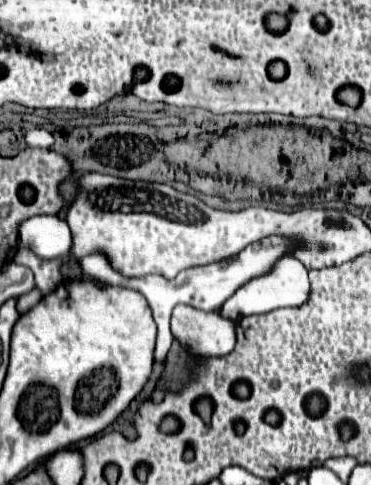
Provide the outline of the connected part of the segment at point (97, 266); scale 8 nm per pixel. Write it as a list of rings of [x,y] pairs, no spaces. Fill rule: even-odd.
[[[270,235],[262,241],[256,241],[252,245],[248,245],[244,251],[240,251],[238,255],[212,263],[212,265],[204,265],[204,267],[192,267],[192,269],[184,269],[178,273],[178,277],[174,281],[166,281],[160,275],[146,275],[146,277],[138,277],[138,279],[128,279],[122,277],[120,273],[116,273],[108,261],[102,255],[88,255],[80,259],[80,267],[84,275],[90,275],[96,281],[108,283],[108,285],[118,285],[118,287],[128,287],[134,291],[140,291],[148,305],[150,303],[170,303],[170,299],[176,299],[176,303],[186,303],[190,307],[196,307],[200,311],[218,311],[224,301],[244,283],[248,283],[250,279],[256,279],[258,275],[266,275],[268,271],[272,271],[272,267],[276,265],[276,261],[280,257],[286,257],[288,253],[292,253],[296,249],[296,243],[290,241],[288,237],[282,235]]]

